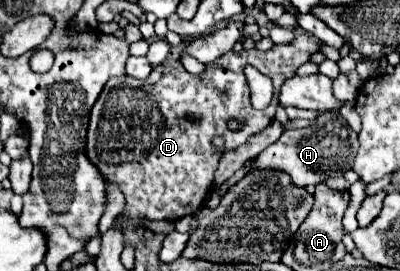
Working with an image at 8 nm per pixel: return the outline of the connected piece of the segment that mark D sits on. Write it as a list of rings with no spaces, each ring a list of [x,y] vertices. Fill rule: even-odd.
[[[295,27],[295,39],[291,43],[273,45],[269,51],[229,51],[209,63],[201,75],[187,73],[181,61],[165,59],[145,81],[129,75],[111,77],[91,111],[87,157],[99,167],[105,181],[117,183],[125,193],[127,203],[121,219],[129,219],[129,223],[137,227],[143,219],[177,221],[195,215],[213,189],[213,177],[223,151],[237,149],[275,119],[279,87],[285,79],[293,77],[297,67],[307,63],[321,45],[323,41],[315,35]],[[247,65],[253,65],[273,81],[273,101],[263,111],[253,109],[249,101],[249,85],[243,73]],[[187,113],[193,113],[195,119],[189,121],[185,117]],[[231,117],[245,123],[241,131],[227,129],[227,119]],[[215,135],[225,137],[223,151],[211,145]]]

